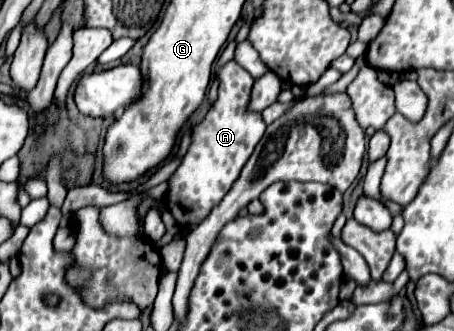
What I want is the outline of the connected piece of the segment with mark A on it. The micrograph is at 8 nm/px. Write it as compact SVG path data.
M228 61L218 71L218 77L218 99L210 107L206 119L194 129L192 145L186 157L182 159L176 173L168 179L170 189L164 197L164 203L180 227L200 223L206 219L212 207L216 207L216 203L220 203L220 199L232 187L234 179L240 175L240 167L244 167L248 155L252 155L256 143L262 139L266 131L262 115L248 111L250 91L254 85L252 75L246 69L242 69L236 61Z

